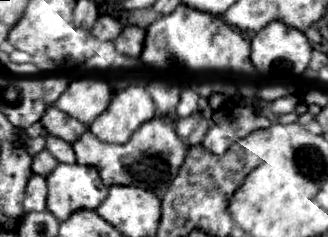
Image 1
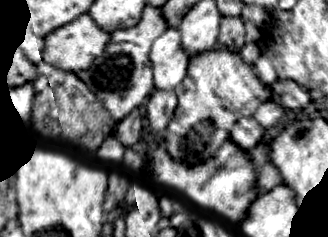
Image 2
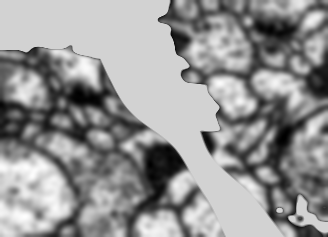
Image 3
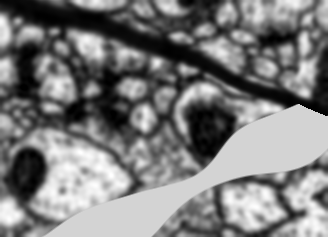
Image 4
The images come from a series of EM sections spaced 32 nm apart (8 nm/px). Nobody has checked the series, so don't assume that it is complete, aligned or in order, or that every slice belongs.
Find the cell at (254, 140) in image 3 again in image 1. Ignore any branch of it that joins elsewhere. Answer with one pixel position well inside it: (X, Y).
(58, 124)

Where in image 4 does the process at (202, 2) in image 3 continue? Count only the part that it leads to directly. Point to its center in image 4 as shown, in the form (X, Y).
(205, 31)

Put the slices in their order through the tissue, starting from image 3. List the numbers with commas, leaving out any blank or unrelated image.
3, 2, 4, 1

